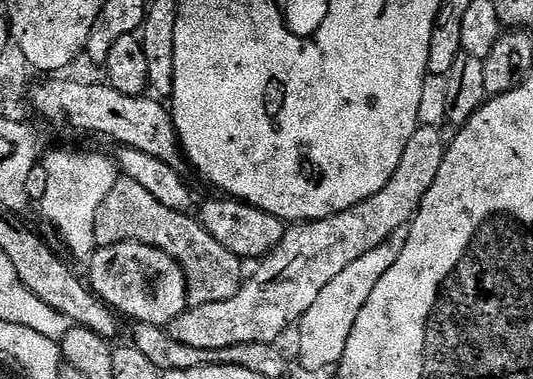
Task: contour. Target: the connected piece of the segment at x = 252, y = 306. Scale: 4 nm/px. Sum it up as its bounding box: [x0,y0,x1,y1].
[169,126,448,349]

